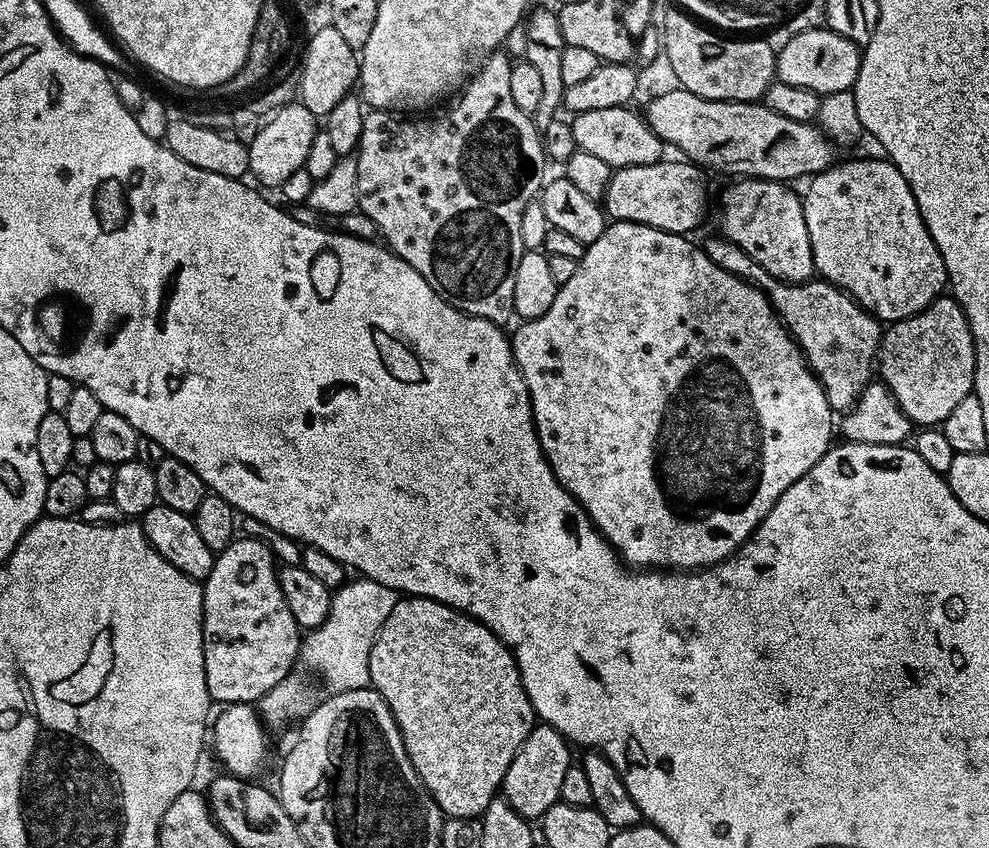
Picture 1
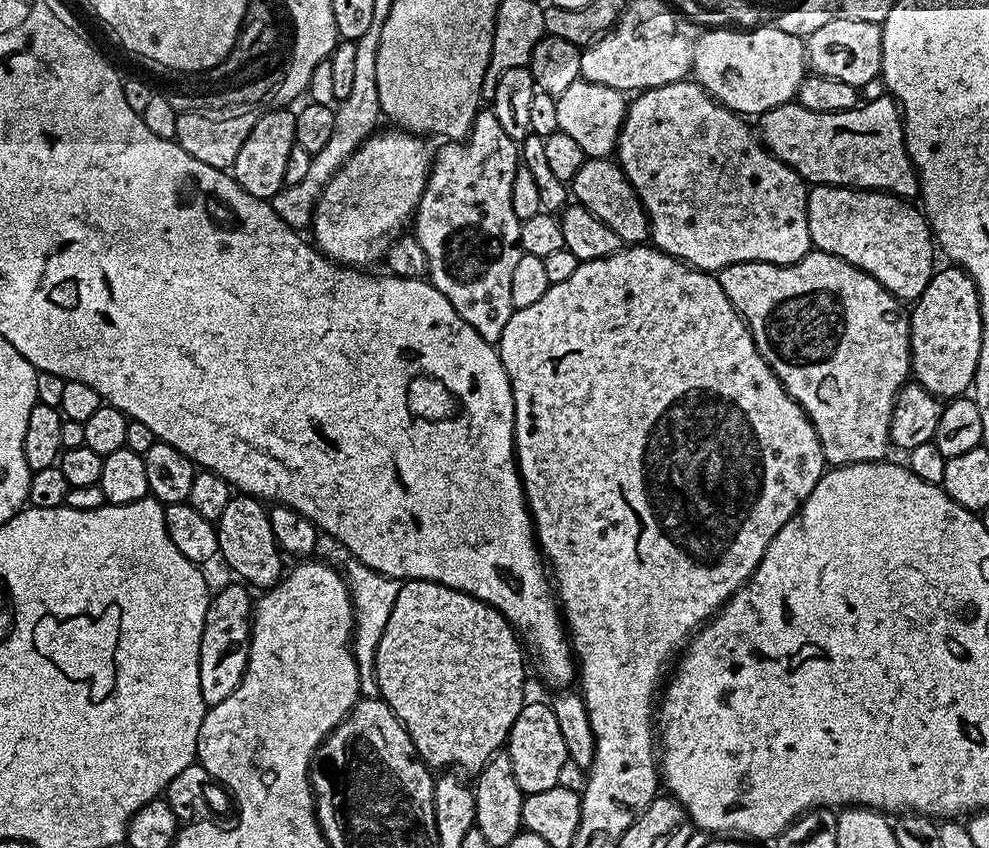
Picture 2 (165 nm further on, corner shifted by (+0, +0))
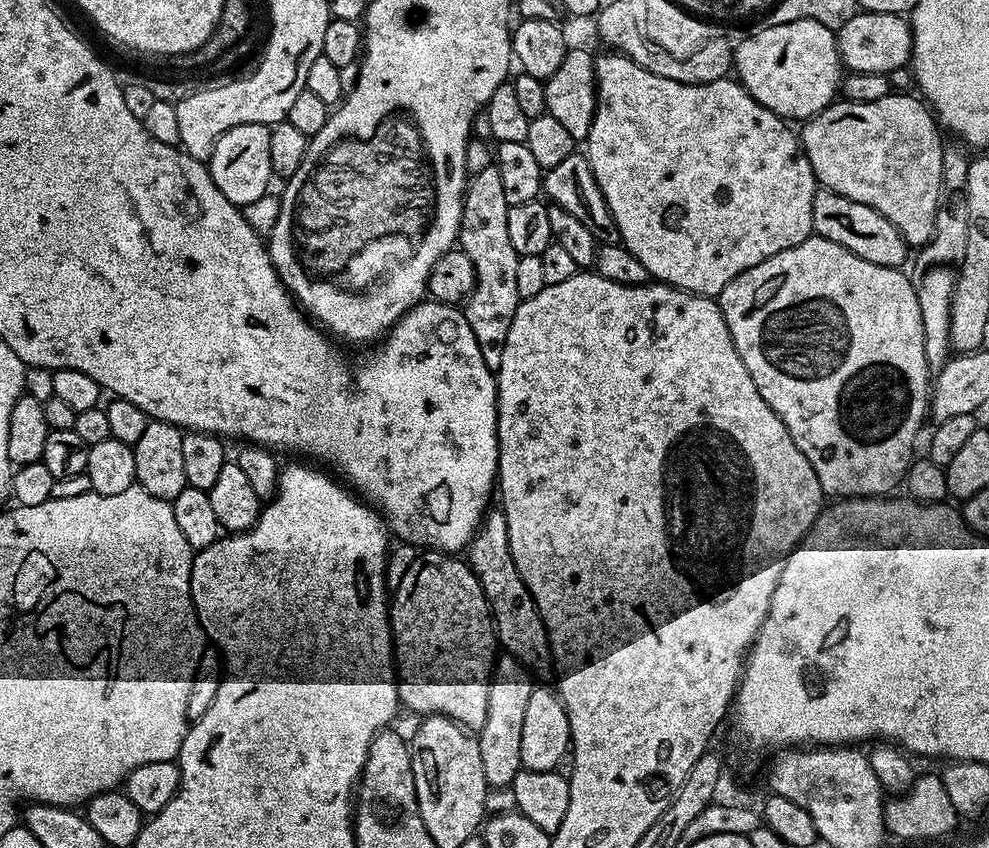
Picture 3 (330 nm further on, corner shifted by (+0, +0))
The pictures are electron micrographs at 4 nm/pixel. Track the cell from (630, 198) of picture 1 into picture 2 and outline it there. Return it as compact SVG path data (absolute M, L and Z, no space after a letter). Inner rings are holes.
M588 158L578 174L570 181L570 192L575 203L586 206L594 218L602 218L614 234L618 234L621 245L631 246L645 243L649 239L648 215L644 213L638 194L630 186L626 174L620 169L619 163L612 158Z

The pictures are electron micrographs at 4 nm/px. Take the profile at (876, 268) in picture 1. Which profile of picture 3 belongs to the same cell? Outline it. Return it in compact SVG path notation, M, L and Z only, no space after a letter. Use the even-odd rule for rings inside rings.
M820 188L814 194L812 231L830 242L846 246L846 250L858 254L858 258L866 258L866 262L874 262L878 266L900 268L903 260L907 261L910 256L909 245L904 243L902 234L889 220L882 218L878 210L870 210L870 206L862 206L862 202L854 202L831 192L829 188Z

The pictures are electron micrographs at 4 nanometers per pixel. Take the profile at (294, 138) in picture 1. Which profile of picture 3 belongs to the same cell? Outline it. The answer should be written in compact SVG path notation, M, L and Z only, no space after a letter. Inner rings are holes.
M247 124L234 126L234 130L226 130L212 151L211 160L207 161L208 173L214 178L214 186L230 198L230 202L243 206L262 198L269 191L268 183L274 180L270 166L270 134L271 127L266 124Z

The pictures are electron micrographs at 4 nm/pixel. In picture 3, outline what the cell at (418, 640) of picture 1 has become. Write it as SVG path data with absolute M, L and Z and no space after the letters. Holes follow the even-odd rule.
M421 551L410 570L402 574L400 585L391 593L390 619L395 660L394 679L401 705L417 712L420 718L449 716L464 728L479 730L486 722L488 685L493 679L494 665L497 663L498 641L488 599L467 563L456 554Z

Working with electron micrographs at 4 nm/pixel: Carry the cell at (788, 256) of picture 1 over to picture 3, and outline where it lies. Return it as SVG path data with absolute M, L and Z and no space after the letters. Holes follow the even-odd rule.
M611 50L605 53L605 56L595 57L596 109L586 141L588 165L606 198L606 206L610 206L610 214L620 231L620 243L630 250L630 254L634 254L634 258L638 258L638 262L642 262L642 266L646 266L653 281L673 284L676 288L699 296L716 298L731 280L738 278L738 274L750 270L750 266L758 266L758 262L766 262L766 258L782 250L790 250L790 246L798 246L798 242L813 235L812 207L814 194L818 191L816 175L812 173L810 162L804 157L804 149L800 146L797 133L788 129L791 128L789 121L766 110L766 106L758 103L744 89L739 79L725 78L705 84L683 84L670 78L662 78L658 74L650 74L650 70Z

